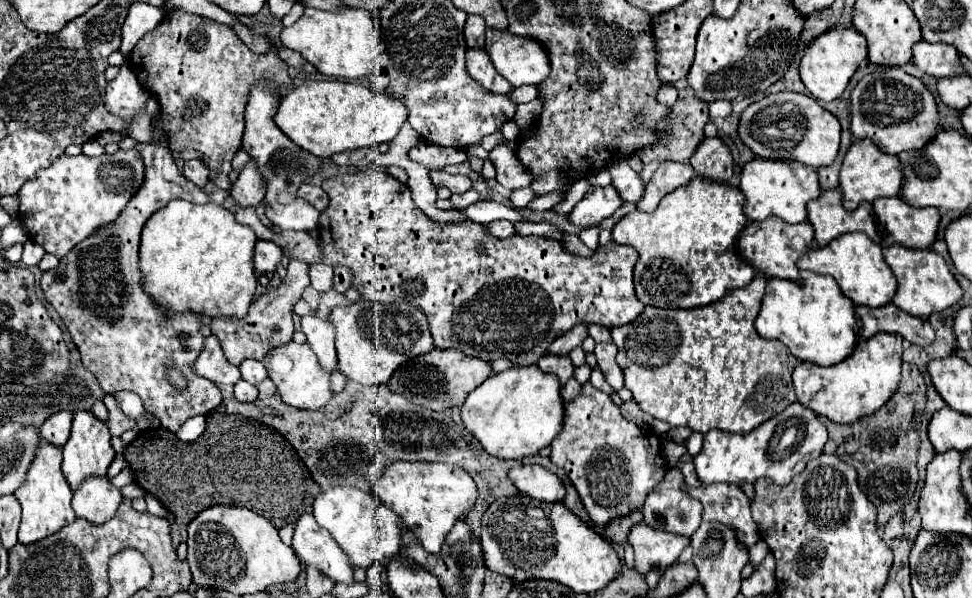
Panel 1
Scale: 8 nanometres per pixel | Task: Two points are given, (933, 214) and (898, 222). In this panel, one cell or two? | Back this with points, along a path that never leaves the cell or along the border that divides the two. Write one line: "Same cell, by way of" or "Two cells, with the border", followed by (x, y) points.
Same cell, by way of (924, 237), (909, 229)

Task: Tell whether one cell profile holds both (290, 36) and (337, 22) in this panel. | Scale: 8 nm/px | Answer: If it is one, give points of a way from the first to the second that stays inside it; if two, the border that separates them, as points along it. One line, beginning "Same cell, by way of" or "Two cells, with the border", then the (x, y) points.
Same cell, by way of (314, 36)

